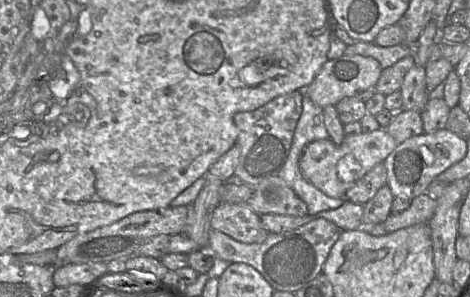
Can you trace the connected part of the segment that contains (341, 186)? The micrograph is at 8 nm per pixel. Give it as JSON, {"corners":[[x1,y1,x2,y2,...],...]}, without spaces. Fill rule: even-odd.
{"corners":[[379,128,370,133,346,135,341,144,335,144,330,138,309,143,299,160,299,168,304,178,332,198,345,198,345,193,353,187,368,171,386,157,397,146,395,139]]}

